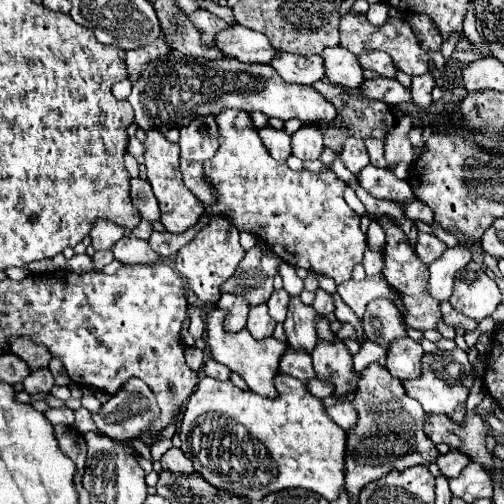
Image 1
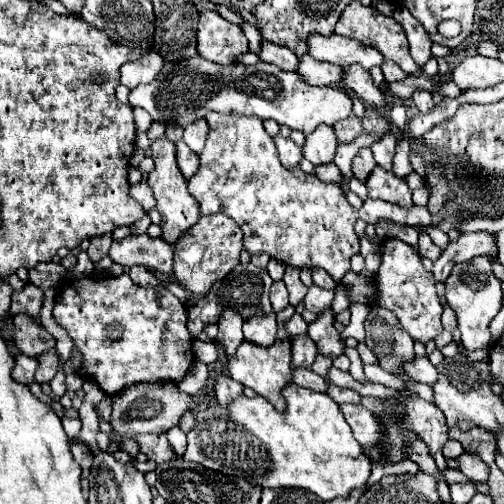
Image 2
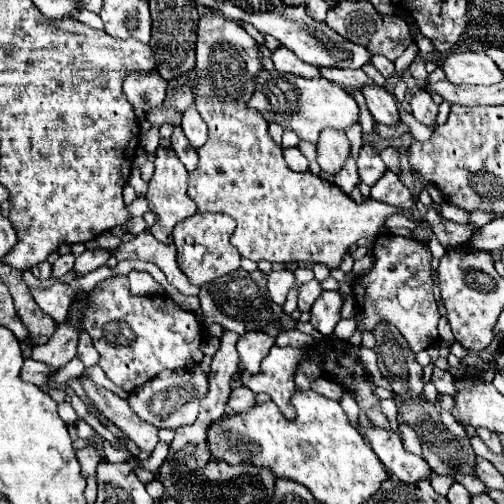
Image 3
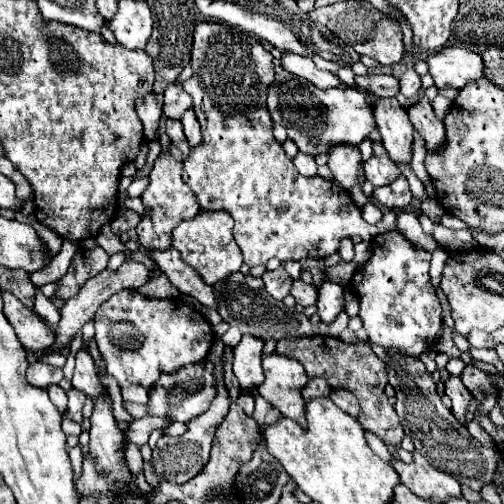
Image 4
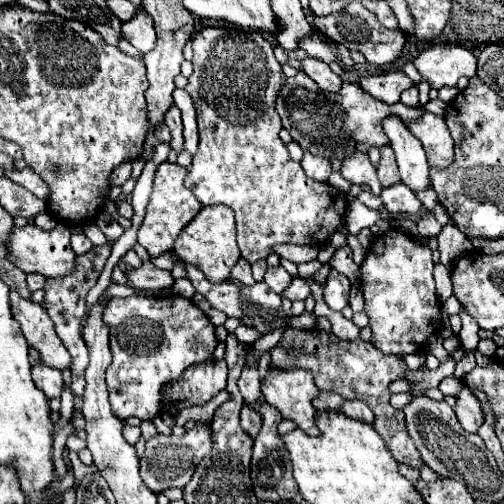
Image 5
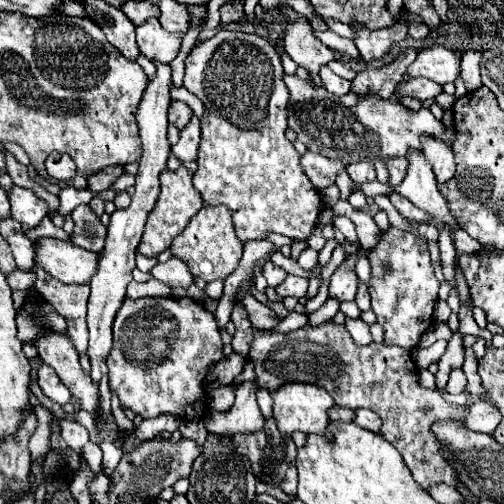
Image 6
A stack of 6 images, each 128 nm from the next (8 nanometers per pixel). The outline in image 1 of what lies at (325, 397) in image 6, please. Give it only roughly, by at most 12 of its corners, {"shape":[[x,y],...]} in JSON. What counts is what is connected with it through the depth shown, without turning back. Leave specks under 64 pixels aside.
{"shape":[[228,312],[206,314],[212,358],[240,374],[248,390],[276,398],[284,342],[228,332]]}

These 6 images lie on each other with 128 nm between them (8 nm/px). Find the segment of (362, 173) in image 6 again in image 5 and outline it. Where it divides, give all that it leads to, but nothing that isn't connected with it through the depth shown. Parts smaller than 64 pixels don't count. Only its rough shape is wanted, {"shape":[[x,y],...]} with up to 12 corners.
{"shape":[[366,154],[342,160],[340,174],[352,184],[366,184],[382,192],[376,168]]}

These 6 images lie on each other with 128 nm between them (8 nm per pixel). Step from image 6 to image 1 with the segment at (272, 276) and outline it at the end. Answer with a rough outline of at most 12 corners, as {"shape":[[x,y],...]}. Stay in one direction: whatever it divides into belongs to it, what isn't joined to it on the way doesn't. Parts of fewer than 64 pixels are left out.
{"shape":[[274,290],[268,308],[276,322],[286,320],[290,294]]}

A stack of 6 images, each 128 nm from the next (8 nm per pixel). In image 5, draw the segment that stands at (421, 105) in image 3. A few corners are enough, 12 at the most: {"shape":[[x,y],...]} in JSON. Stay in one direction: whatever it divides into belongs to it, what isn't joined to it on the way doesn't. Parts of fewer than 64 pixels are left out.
{"shape":[[424,110],[408,128],[430,166],[452,164],[454,142],[442,116]]}

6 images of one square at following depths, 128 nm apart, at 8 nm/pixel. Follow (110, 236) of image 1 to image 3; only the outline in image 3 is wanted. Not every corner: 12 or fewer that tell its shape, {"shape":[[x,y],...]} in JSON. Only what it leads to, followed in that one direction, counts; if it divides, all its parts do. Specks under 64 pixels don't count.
{"shape":[[102,248],[86,250],[76,258],[76,276],[88,274],[112,254]]}

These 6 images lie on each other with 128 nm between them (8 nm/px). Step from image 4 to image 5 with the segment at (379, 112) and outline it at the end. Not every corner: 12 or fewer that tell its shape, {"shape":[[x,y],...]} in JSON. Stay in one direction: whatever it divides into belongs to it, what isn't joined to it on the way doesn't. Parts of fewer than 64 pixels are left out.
{"shape":[[396,116],[384,132],[396,154],[402,182],[414,192],[430,184],[420,140]]}

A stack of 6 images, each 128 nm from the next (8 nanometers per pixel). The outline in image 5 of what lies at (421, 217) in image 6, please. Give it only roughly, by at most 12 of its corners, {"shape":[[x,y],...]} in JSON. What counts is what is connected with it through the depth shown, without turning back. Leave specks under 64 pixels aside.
{"shape":[[394,184],[382,190],[392,214],[416,214],[422,204],[410,188]]}

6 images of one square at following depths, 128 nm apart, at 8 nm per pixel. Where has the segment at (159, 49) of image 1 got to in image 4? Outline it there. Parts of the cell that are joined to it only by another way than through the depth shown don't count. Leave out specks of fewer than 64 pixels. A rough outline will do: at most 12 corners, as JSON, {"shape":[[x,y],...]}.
{"shape":[[148,92],[136,100],[146,142],[156,140],[154,130],[162,116],[162,94]]}

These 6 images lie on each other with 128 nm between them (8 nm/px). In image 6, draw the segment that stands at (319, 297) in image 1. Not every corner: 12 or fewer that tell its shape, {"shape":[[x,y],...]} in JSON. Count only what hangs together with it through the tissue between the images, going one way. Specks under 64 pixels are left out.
{"shape":[[288,276],[278,288],[278,296],[302,298],[308,280]]}

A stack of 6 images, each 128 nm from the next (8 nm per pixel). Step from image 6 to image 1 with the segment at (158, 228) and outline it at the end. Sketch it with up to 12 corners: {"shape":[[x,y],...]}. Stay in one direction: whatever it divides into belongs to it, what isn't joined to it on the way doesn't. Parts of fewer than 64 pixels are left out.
{"shape":[[156,130],[142,142],[160,222],[172,234],[194,226],[204,204],[184,188],[180,146]]}

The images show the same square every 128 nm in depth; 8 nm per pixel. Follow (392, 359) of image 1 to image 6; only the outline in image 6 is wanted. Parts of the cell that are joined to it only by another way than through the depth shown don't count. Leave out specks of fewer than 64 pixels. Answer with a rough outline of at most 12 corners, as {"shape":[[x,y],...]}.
{"shape":[[490,402],[468,406],[468,430],[492,434],[500,412]]}

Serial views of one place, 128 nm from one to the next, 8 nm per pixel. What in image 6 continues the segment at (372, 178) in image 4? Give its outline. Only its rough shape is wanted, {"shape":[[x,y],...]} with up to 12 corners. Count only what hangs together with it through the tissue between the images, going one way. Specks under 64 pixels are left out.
{"shape":[[404,156],[386,160],[388,184],[398,186],[406,176]]}

